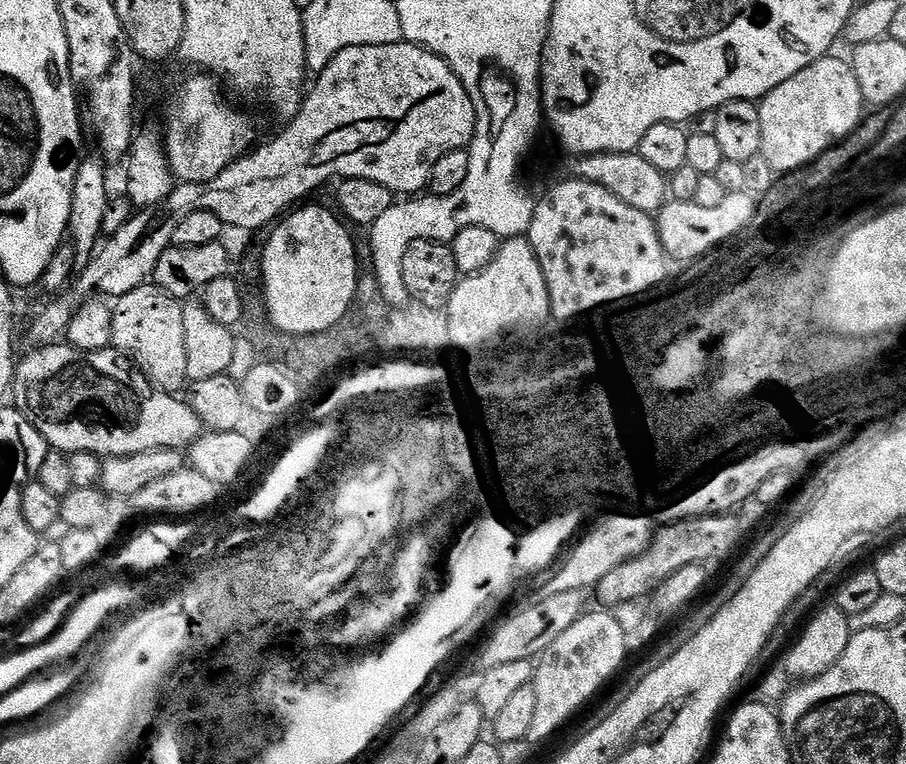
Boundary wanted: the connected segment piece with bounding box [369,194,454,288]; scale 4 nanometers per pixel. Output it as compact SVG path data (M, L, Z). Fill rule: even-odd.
M431 194L423 195L420 199L408 198L406 202L393 203L381 218L375 220L370 226L370 252L372 254L373 271L380 286L400 288L400 282L386 282L386 274L394 270L396 266L402 266L405 261L405 254L409 252L410 245L419 240L431 240L443 244L451 243L454 239L454 224L452 222L438 222L434 220L434 213L444 209L441 199Z

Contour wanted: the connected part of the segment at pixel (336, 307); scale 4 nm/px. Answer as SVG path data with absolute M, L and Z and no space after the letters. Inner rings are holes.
M299 208L289 211L267 233L268 245L260 260L260 272L264 275L264 300L268 303L266 316L271 327L277 333L280 331L295 338L305 338L335 329L348 316L344 308L353 311L348 304L348 296L356 296L352 293L352 280L359 283L362 264L360 260L352 264L352 252L358 248L358 244L348 233L349 225L335 211L332 213L328 208Z

